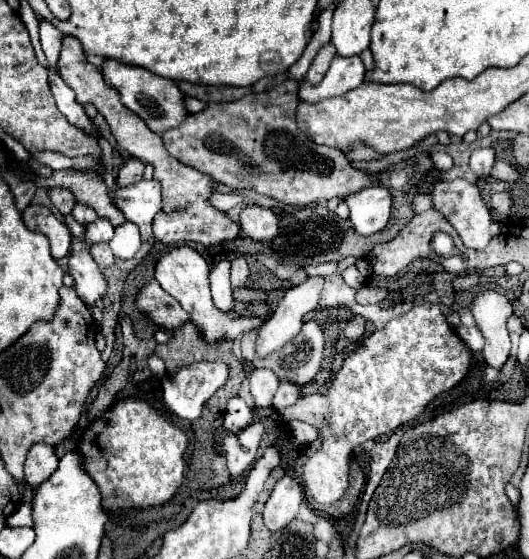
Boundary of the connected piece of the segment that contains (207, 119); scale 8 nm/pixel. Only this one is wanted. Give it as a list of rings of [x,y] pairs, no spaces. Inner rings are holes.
[[[288,79],[262,93],[248,93],[232,103],[210,103],[206,111],[188,115],[186,123],[174,131],[168,131],[162,139],[166,151],[178,161],[210,175],[214,181],[224,183],[230,189],[252,189],[260,195],[274,197],[294,207],[306,207],[310,203],[346,199],[366,187],[374,187],[372,175],[364,169],[352,167],[342,151],[310,143],[294,123],[294,111],[298,105],[298,83]]]

